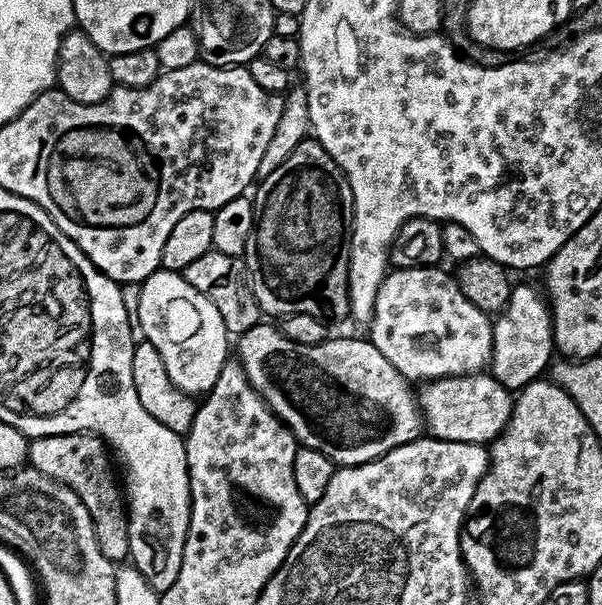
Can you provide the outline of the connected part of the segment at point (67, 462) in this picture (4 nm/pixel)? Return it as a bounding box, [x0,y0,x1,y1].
[28,433,129,562]

